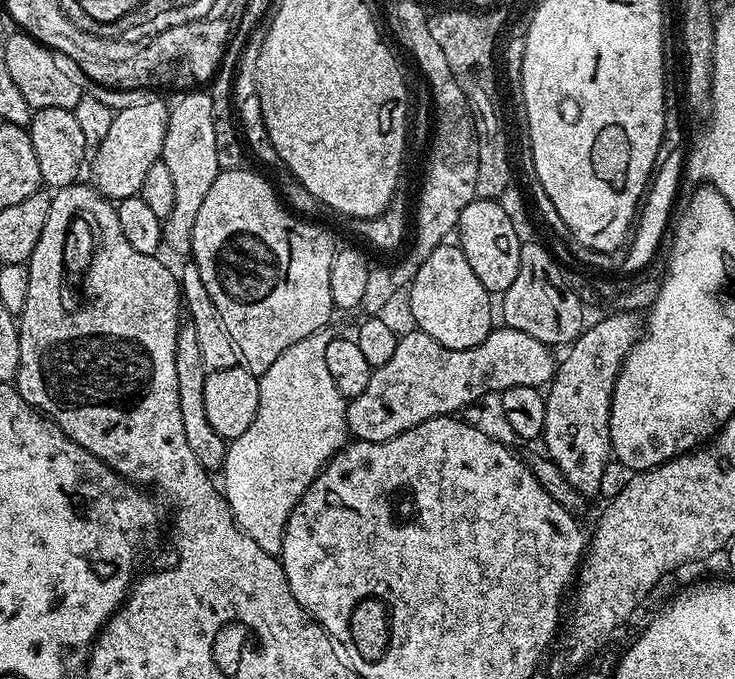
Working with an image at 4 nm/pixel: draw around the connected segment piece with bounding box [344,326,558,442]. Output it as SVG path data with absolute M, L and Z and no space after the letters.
M507 326L493 327L488 337L478 342L478 346L466 350L442 346L434 342L430 334L419 330L407 332L397 339L393 356L380 368L373 368L370 382L366 382L366 390L347 401L344 413L348 431L356 440L386 442L435 416L459 413L459 408L464 408L467 404L490 395L491 392L499 394L514 386L543 389L551 384L552 375L556 372L558 360L557 357L552 357L552 352L553 349L538 342L538 338L530 338L530 334L522 334L522 330L514 330Z

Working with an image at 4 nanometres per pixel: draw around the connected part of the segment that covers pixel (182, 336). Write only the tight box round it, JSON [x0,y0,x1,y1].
[174,322,228,474]

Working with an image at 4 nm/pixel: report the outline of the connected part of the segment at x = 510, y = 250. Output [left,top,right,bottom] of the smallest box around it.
[458,200,520,294]

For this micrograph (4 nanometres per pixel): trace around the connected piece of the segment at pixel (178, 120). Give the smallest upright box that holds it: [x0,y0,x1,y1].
[163,90,222,257]

